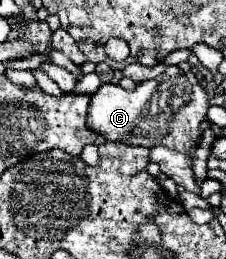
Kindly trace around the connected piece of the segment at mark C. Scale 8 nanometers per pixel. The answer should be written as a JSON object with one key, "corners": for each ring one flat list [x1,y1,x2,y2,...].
{"corners":[[167,67,159,79,139,83,135,91,125,91,115,83,101,85,91,97,87,127,107,141,123,141,125,145,141,147,163,145,167,149,193,155,201,137,199,123,205,119,207,109,209,99,197,77,191,71]]}

